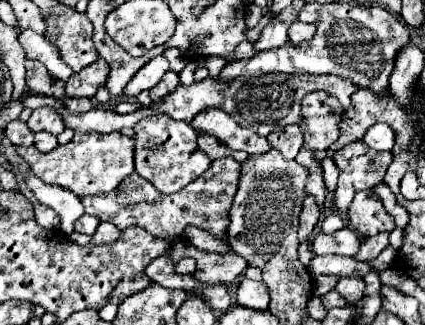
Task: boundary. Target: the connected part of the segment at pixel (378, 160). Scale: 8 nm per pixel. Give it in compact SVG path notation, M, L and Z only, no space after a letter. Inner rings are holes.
M362 140L350 142L334 152L334 164L340 170L338 188L334 192L336 208L346 214L358 190L368 190L384 182L386 168L392 162L390 152L374 152Z

